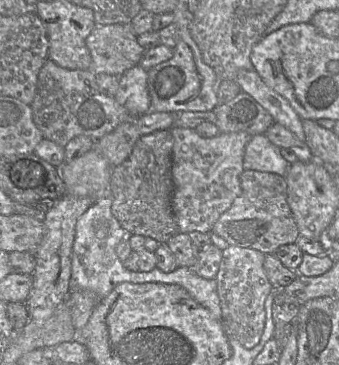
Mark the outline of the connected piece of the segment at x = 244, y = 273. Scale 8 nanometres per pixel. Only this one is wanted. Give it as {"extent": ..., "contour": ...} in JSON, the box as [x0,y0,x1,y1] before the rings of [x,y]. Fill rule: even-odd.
{"extent":[216,246,274,349],"contour":[[[229,246],[223,250],[216,276],[225,332],[233,335],[247,349],[255,347],[261,340],[266,322],[265,302],[274,290],[264,270],[265,255],[255,249]]]}

